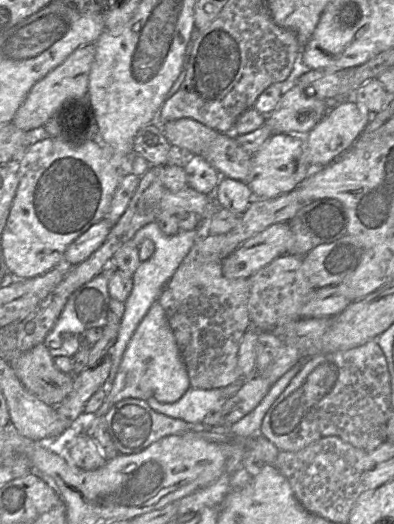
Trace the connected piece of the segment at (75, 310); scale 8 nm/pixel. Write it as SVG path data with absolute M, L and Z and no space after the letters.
M102 272L70 295L55 326L44 340L53 359L59 356L73 358L80 348L81 334L87 329L103 328L107 324L108 305L111 299L108 282L108 272Z

